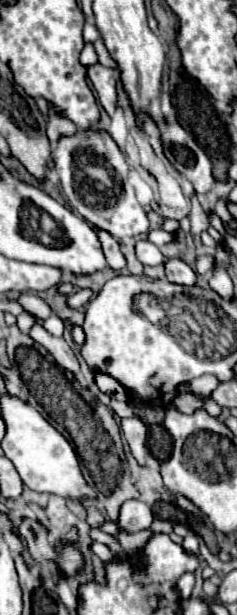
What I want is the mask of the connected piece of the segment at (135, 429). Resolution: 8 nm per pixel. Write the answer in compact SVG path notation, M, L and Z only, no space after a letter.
M124 418L122 424L120 424L120 428L122 428L122 434L128 440L130 450L134 454L134 458L138 460L138 464L146 466L146 460L150 456L150 452L146 448L148 426L142 420L138 420L138 418Z

